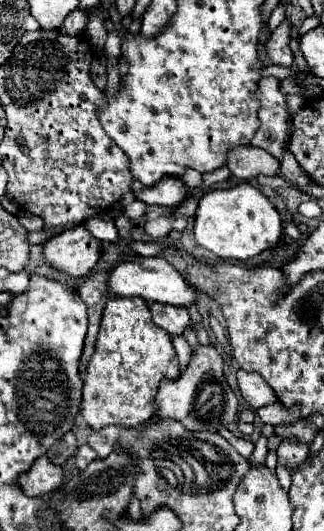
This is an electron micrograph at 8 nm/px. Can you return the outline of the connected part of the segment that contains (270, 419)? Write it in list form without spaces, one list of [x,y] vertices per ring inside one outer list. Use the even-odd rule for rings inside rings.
[[[274,403],[274,405],[266,405],[262,409],[256,411],[258,417],[262,419],[262,423],[268,423],[268,425],[288,425],[288,423],[296,423],[298,417],[300,417],[300,411],[298,407],[292,407],[292,409],[286,409],[282,407],[280,403]]]

